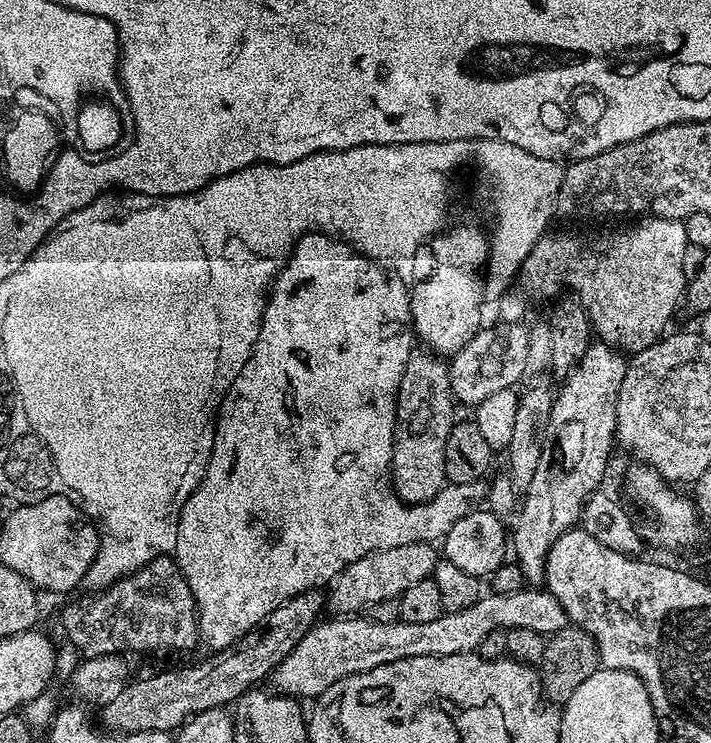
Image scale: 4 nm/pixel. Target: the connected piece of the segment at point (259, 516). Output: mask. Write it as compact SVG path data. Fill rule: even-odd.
M309 232L296 243L288 263L272 281L254 350L246 366L242 366L238 378L234 378L216 413L216 433L208 469L194 494L190 494L182 506L178 522L174 559L193 591L199 620L199 639L204 644L208 643L209 649L219 650L230 646L250 629L257 628L271 612L282 606L282 602L303 592L323 589L332 583L343 568L350 566L350 562L358 562L358 558L366 554L394 546L425 543L426 521L430 518L430 512L452 512L440 524L439 531L445 533L454 522L458 522L458 518L466 518L466 514L477 511L485 503L486 488L480 482L448 484L430 502L409 505L401 501L396 487L392 485L392 433L396 431L396 395L402 382L402 370L406 370L406 362L414 347L414 333L409 285L404 285L398 277L388 272L391 271L385 265L357 254L352 245L345 244L343 240L322 232Z

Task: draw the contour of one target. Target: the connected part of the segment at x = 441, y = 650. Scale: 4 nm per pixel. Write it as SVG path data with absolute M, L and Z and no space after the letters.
M526 586L518 594L484 594L474 606L466 610L445 612L434 618L434 622L378 622L371 618L328 618L321 619L286 654L286 658L275 668L270 677L281 697L321 696L334 682L347 676L362 674L382 666L386 662L398 662L402 658L426 658L427 656L449 656L463 652L475 652L486 634L510 628L534 630L545 638L553 632L569 627L570 621L562 602L540 586Z

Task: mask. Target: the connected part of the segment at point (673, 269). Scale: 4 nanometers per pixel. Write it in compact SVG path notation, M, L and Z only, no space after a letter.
M657 215L656 220L648 220L652 218L640 218L637 224L632 224L629 228L616 228L613 232L584 232L579 236L576 232L555 232L549 230L541 236L540 241L536 243L530 250L530 254L526 254L526 262L520 267L520 275L518 277L519 287L524 287L524 292L528 296L533 296L536 300L548 300L559 297L563 288L569 288L571 295L579 300L580 305L586 310L588 321L592 323L593 333L603 343L612 345L613 348L625 353L635 354L646 350L657 340L665 335L668 322L672 315L676 312L676 307L682 304L682 297L686 292L686 277L684 274L684 255L686 254L686 246L688 239L686 238L686 230L684 229L683 220L667 220L662 215Z

